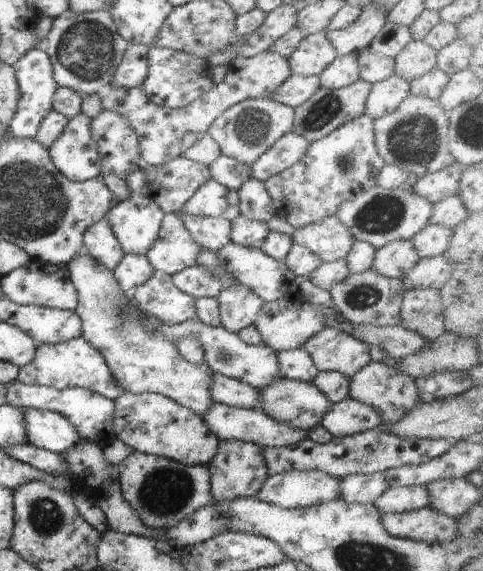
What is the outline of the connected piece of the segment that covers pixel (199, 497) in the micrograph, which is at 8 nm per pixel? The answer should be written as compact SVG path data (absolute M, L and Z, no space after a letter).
M132 451L117 467L125 503L149 529L171 529L198 509L215 504L207 465L183 465L172 459Z

